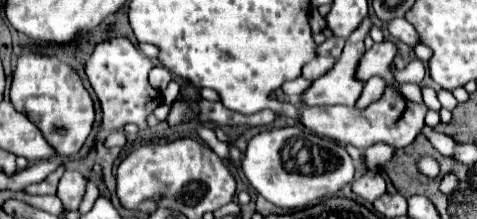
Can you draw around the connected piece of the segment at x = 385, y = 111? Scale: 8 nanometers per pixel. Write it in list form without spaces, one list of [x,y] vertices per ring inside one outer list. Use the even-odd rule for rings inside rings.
[[[390,86],[386,88],[384,96],[370,104],[368,108],[350,108],[350,106],[306,106],[302,102],[294,104],[300,114],[300,124],[318,136],[336,140],[340,144],[354,144],[360,150],[366,150],[368,146],[376,142],[388,142],[394,148],[404,148],[408,146],[422,130],[424,126],[424,116],[426,116],[426,106],[418,106],[404,96],[396,94]],[[342,140],[362,140],[362,142],[342,142]]]

